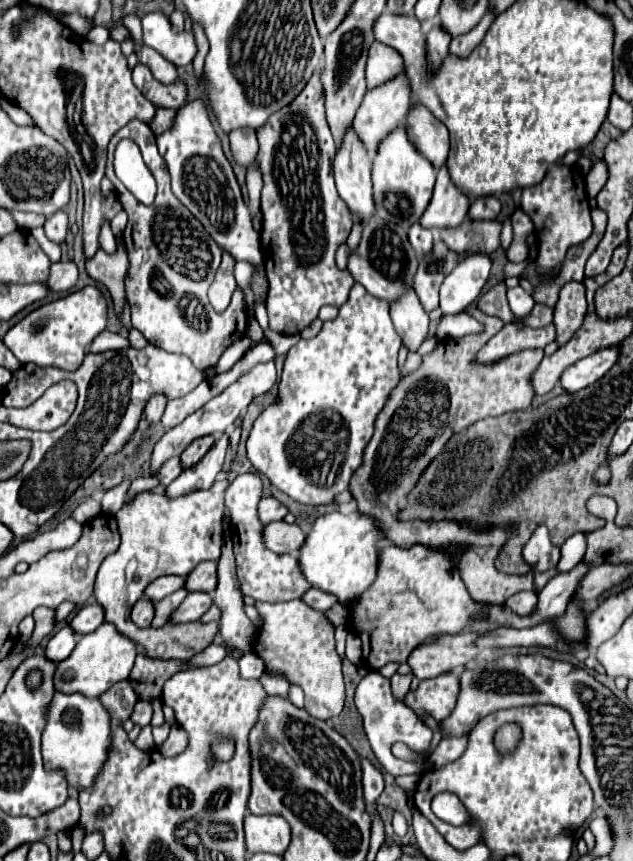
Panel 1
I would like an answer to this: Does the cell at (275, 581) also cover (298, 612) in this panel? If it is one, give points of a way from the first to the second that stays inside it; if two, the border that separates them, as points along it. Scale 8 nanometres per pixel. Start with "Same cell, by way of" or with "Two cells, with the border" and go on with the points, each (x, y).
Two cells, with the border (255, 601), (269, 603), (288, 603), (290, 600), (301, 599)

